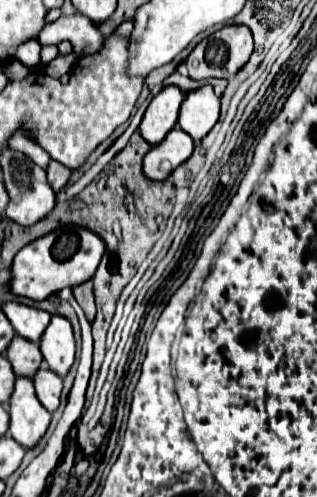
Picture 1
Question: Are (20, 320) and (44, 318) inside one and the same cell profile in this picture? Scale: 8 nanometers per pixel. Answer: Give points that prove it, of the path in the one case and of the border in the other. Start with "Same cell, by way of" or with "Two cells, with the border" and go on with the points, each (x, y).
Same cell, by way of (22, 327)

